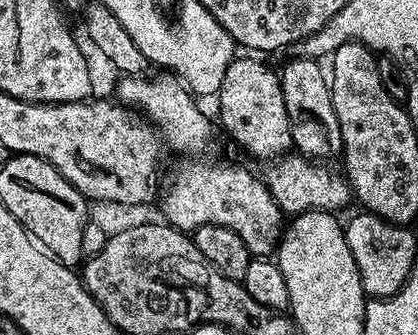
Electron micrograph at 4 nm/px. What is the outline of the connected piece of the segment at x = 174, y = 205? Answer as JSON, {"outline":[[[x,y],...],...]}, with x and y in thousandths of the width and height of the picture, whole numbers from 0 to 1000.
{"outline":[[[397,212],[371,218],[371,230],[292,230],[280,299],[337,337],[376,385],[395,442],[419,445],[435,466],[419,487],[407,531],[392,540],[383,603],[397,645],[390,648],[395,669],[438,690],[462,690],[490,672],[545,678],[584,713],[584,737],[593,737],[600,770],[646,767],[675,716],[679,639],[639,570],[634,537],[579,493],[519,481],[502,460],[512,445],[514,364],[493,352],[464,278],[426,230]]]}

